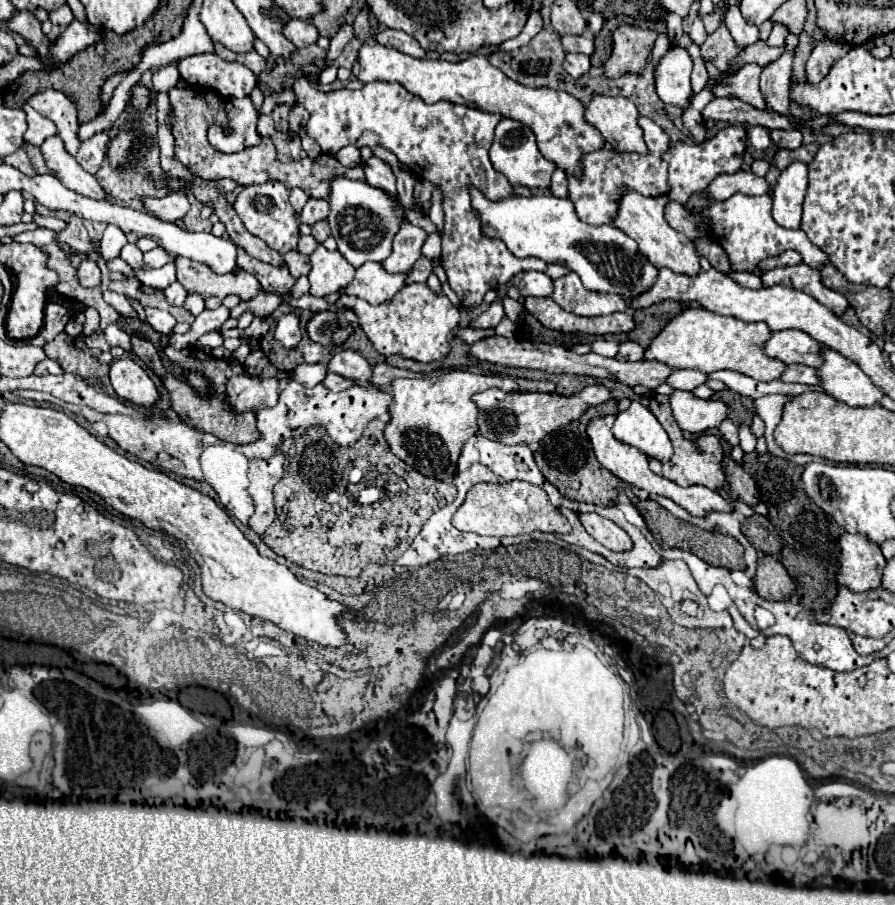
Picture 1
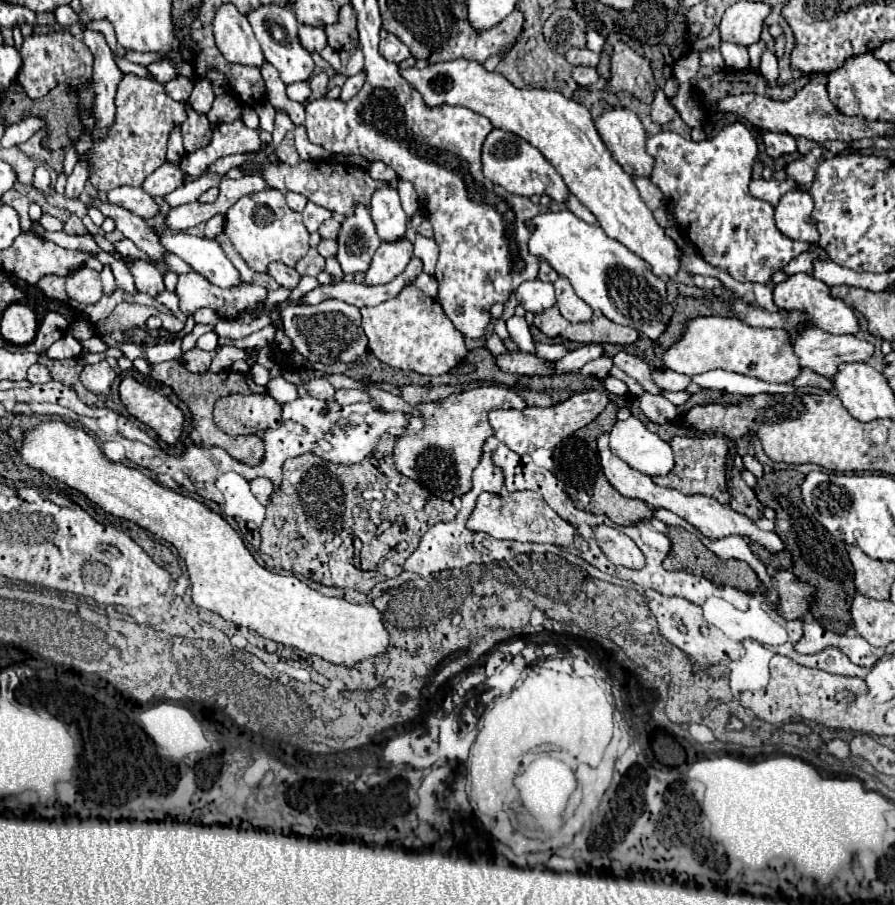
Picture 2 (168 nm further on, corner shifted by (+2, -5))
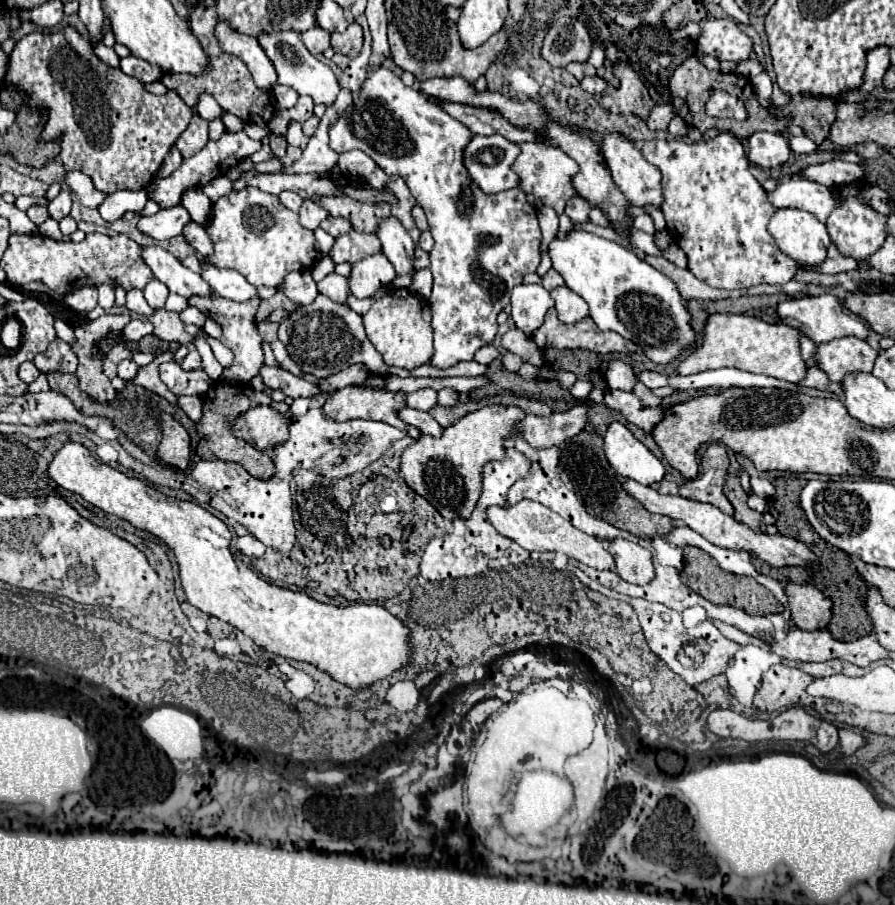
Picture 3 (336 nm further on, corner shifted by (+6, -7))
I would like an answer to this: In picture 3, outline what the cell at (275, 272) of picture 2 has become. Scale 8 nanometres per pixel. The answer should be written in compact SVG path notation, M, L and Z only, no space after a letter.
M293 271L285 277L283 293L297 305L309 305L319 295L317 283L313 281L309 271Z

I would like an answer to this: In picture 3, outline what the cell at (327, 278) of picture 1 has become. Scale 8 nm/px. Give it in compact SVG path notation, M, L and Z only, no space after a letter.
M349 295L349 307L355 313L359 313L359 315L365 315L373 303L375 303L375 299L371 299L371 297L367 297L367 299L355 299L353 295Z

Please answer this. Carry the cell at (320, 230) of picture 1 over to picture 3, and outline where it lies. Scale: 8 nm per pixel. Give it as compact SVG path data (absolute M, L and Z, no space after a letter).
M331 215L321 223L321 227L327 233L331 233L333 237L339 237L339 235L345 235L345 233L351 231L351 223L347 219L343 219L343 217L331 217Z

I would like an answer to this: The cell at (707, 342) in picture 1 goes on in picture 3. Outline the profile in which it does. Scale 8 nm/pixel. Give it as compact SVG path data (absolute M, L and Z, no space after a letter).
M715 313L707 321L703 345L685 357L679 363L677 371L679 375L691 375L691 373L721 369L721 367L735 367L749 373L763 373L763 375L777 377L783 381L799 383L807 373L807 365L801 359L799 329L783 325L783 323L771 325L749 315Z

